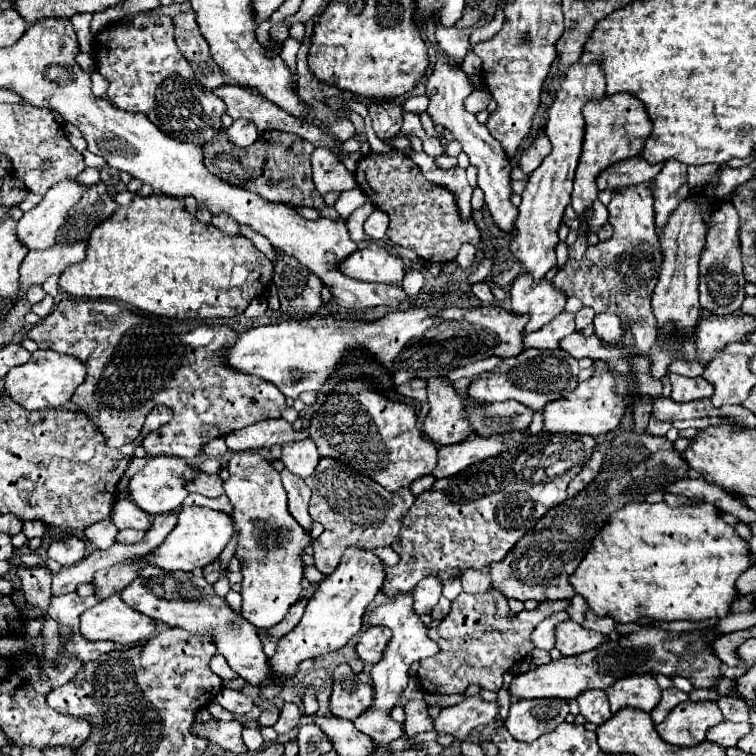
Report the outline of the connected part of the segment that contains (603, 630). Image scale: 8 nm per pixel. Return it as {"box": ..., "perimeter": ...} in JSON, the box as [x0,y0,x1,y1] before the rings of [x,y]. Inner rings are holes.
{"box":[582,610,616,636],"perimeter":[[[588,610],[588,612],[586,612],[586,620],[584,620],[582,626],[606,636],[606,634],[610,634],[610,632],[616,628],[616,622],[614,622],[610,616],[594,616],[594,612]]]}

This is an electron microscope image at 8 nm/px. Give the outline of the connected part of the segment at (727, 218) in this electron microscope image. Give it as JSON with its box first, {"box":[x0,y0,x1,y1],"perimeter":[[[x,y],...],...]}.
{"box":[700,204,746,316],"perimeter":[[[722,204],[708,226],[706,244],[700,258],[700,306],[716,316],[736,314],[746,298],[746,280],[742,274],[740,240],[738,240],[738,212],[732,204]]]}

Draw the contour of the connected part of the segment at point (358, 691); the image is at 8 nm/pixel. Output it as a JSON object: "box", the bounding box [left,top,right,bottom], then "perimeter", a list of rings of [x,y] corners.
{"box":[330,664,372,720],"perimeter":[[[338,664],[332,678],[334,684],[330,694],[330,712],[338,718],[356,720],[372,704],[372,686],[360,682],[348,664]]]}

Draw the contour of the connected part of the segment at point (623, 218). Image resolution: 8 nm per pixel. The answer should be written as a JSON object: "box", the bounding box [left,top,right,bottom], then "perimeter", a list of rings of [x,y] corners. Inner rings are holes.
{"box":[554,182,662,352],"perimeter":[[[644,182],[638,186],[626,186],[620,188],[618,192],[614,192],[608,210],[610,210],[610,224],[614,226],[614,236],[608,242],[598,242],[596,246],[588,246],[584,258],[580,260],[568,260],[564,264],[564,268],[554,276],[554,286],[562,292],[566,292],[566,296],[576,296],[582,300],[582,304],[594,308],[596,312],[612,312],[616,314],[622,322],[630,324],[630,330],[634,334],[634,348],[638,352],[650,352],[650,348],[654,346],[654,338],[656,338],[656,320],[652,314],[652,306],[650,306],[650,296],[654,290],[654,284],[658,280],[658,272],[660,272],[660,264],[662,264],[662,252],[660,252],[660,240],[658,240],[658,232],[654,226],[654,194],[652,194],[654,182]]]}

